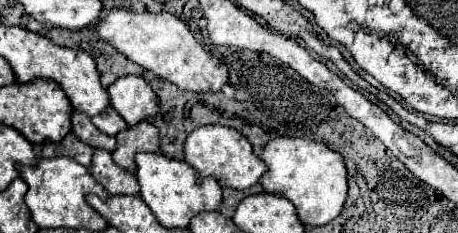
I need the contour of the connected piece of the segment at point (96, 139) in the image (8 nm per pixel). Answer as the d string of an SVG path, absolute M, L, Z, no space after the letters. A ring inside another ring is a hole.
M74 111L70 121L72 121L72 131L74 131L74 135L76 135L80 141L84 141L86 145L90 145L90 147L94 147L94 149L100 147L100 149L106 149L106 151L114 151L114 149L116 149L116 139L110 137L110 135L106 135L106 133L102 133L102 131L98 131L98 129L92 125L92 121L90 121L88 115Z

